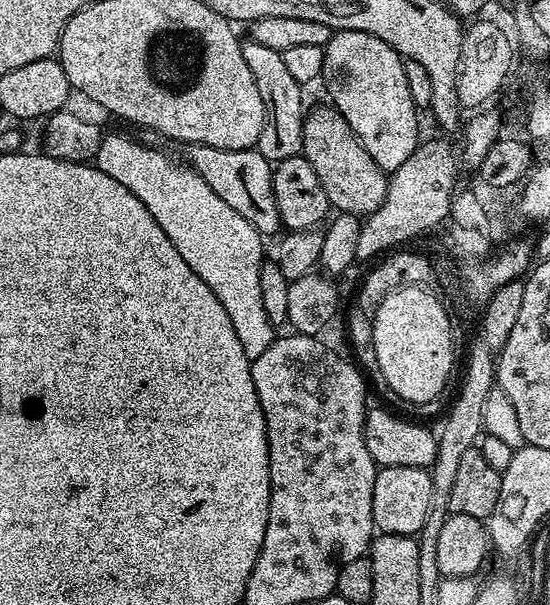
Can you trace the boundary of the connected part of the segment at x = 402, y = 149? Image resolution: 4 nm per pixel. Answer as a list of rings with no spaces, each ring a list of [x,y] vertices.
[[[335,30],[324,47],[321,81],[326,82],[334,109],[348,120],[352,132],[381,170],[392,172],[412,156],[420,144],[420,110],[408,89],[406,63],[401,54],[368,32]]]

